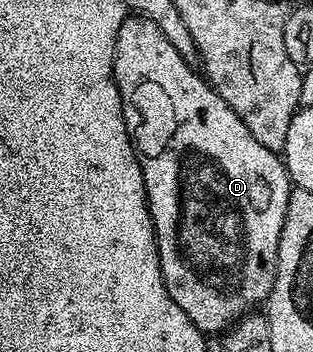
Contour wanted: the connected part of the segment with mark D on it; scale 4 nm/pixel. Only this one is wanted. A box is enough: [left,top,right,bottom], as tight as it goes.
[114,16,292,336]

